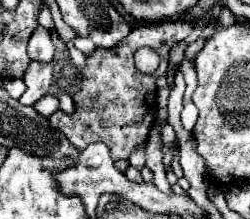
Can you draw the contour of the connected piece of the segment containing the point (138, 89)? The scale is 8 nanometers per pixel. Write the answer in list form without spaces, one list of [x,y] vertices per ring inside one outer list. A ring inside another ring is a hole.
[[[169,18],[153,24],[135,24],[125,40],[115,48],[95,48],[93,54],[87,56],[87,64],[79,72],[71,62],[65,62],[59,70],[57,86],[73,98],[75,112],[65,114],[61,110],[51,115],[51,126],[63,130],[67,138],[75,140],[73,144],[80,151],[85,150],[91,142],[107,144],[113,160],[129,160],[131,152],[147,142],[149,130],[155,122],[155,96],[157,84],[155,74],[141,74],[133,64],[133,54],[141,46],[155,48],[159,42],[159,56],[169,58],[169,50],[173,44],[185,40],[193,32],[193,22],[183,18]],[[75,78],[81,78],[81,86],[73,90]]]

